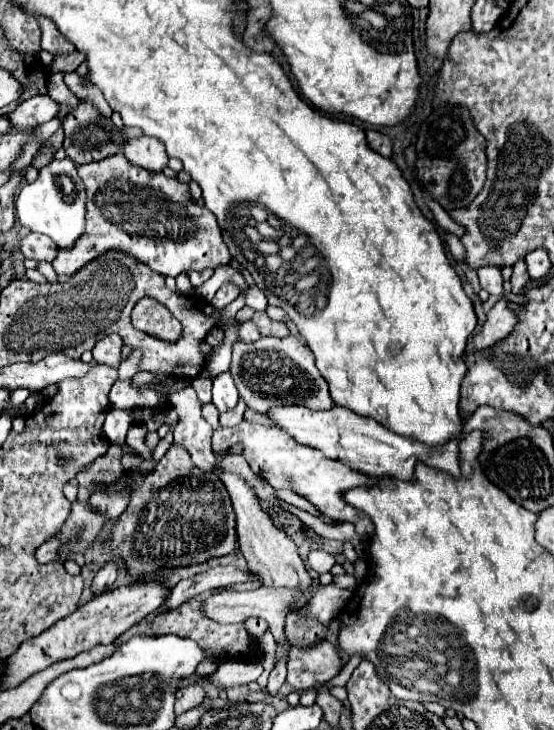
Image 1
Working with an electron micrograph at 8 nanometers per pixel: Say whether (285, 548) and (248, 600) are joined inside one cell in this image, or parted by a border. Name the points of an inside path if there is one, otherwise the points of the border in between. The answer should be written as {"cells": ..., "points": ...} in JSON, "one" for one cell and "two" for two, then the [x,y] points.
{"cells":"two","points":[[263,586],[273,586],[274,588],[280,587],[306,589],[313,582]]}

